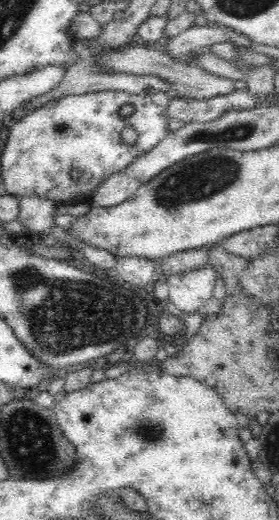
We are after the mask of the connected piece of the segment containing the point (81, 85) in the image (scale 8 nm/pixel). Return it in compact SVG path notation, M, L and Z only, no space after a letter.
M73 39L72 41L74 52L80 57L79 61L68 67L64 73L64 78L55 86L51 91L44 93L43 95L34 98L31 101L33 107L41 108L43 105L46 105L50 102L55 102L56 100L62 99L65 95L79 95L81 93L97 90L115 90L115 91L129 91L137 95L143 94L152 96L155 93L159 92L168 92L169 82L155 76L155 75L133 75L133 74L124 74L124 73L115 73L115 72L99 72L95 70L93 66L92 54L90 51L90 46L88 40L83 39Z

